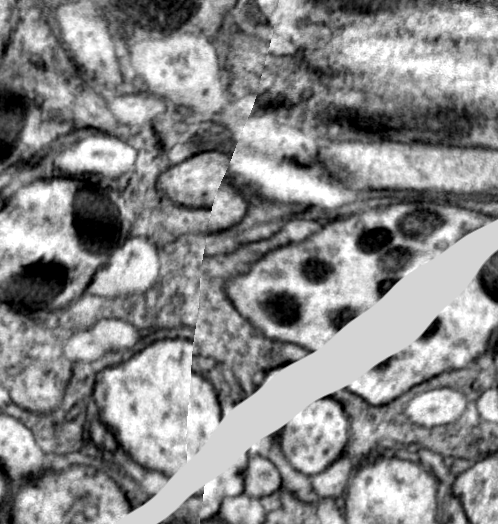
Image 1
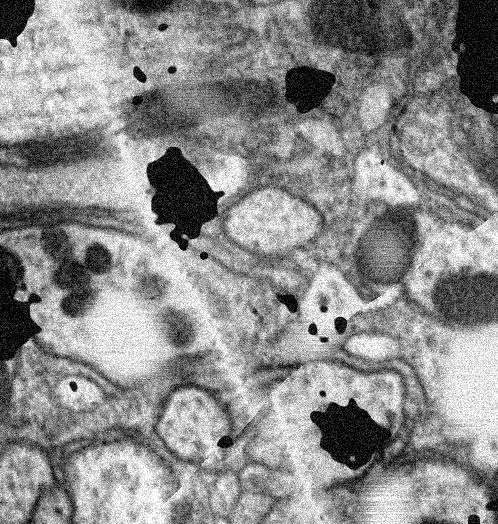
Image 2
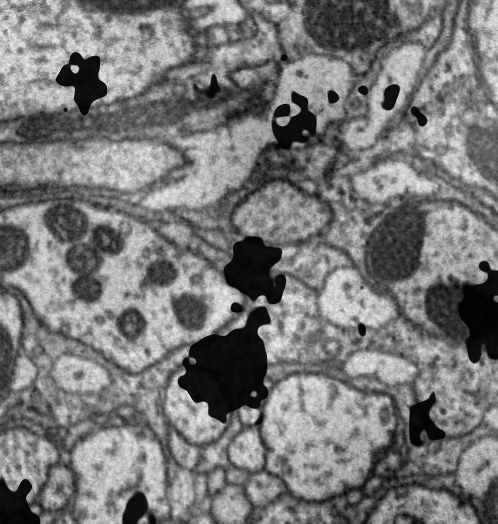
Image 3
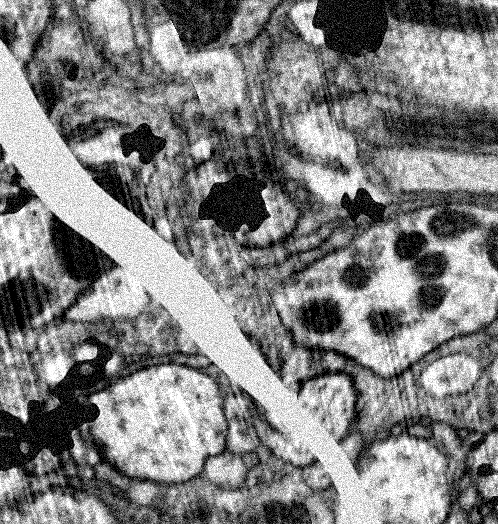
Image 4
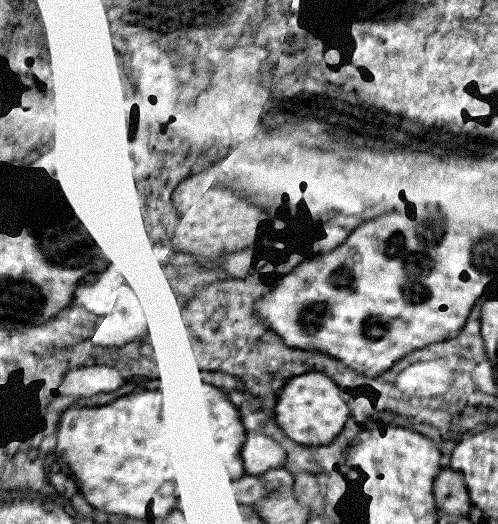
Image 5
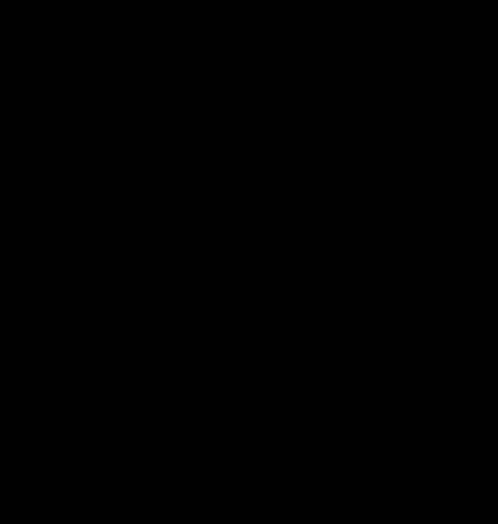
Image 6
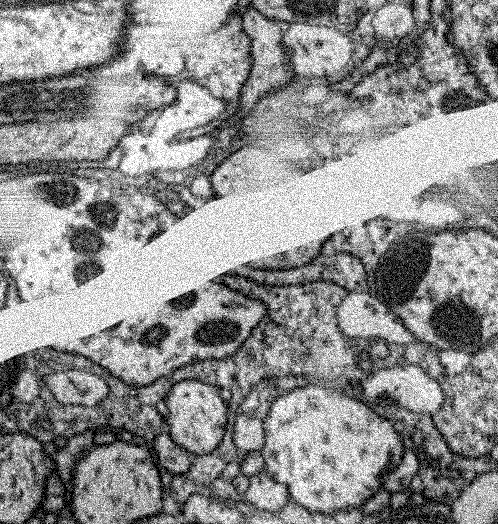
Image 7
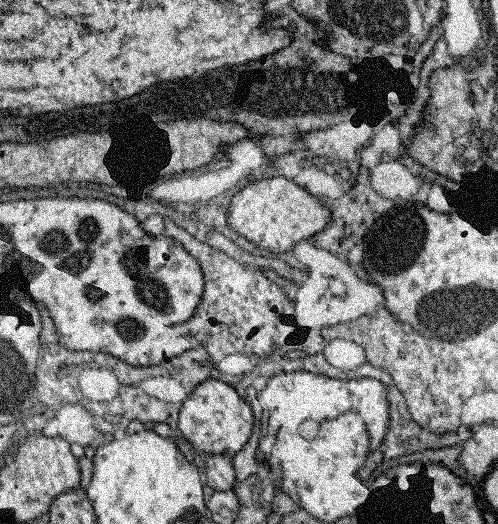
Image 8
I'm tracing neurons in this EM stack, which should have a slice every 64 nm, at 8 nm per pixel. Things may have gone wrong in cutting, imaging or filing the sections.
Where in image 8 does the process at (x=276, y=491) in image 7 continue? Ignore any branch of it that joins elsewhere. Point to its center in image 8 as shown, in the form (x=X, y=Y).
(x=284, y=504)

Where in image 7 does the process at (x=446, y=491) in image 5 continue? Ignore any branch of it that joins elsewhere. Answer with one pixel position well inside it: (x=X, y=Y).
(x=54, y=499)

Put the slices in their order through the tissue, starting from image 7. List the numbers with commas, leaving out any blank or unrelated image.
7, 4, 1, 3, 5, 2, 8

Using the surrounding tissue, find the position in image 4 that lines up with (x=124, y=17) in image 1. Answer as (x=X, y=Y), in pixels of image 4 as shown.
(x=144, y=6)

